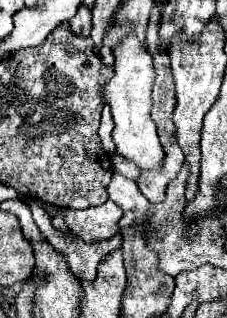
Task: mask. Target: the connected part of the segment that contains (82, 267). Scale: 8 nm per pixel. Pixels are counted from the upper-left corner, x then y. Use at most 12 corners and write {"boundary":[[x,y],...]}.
{"boundary":[[43,206],[31,208],[35,224],[79,280],[93,282],[105,252],[119,236],[85,244],[51,226]]}

